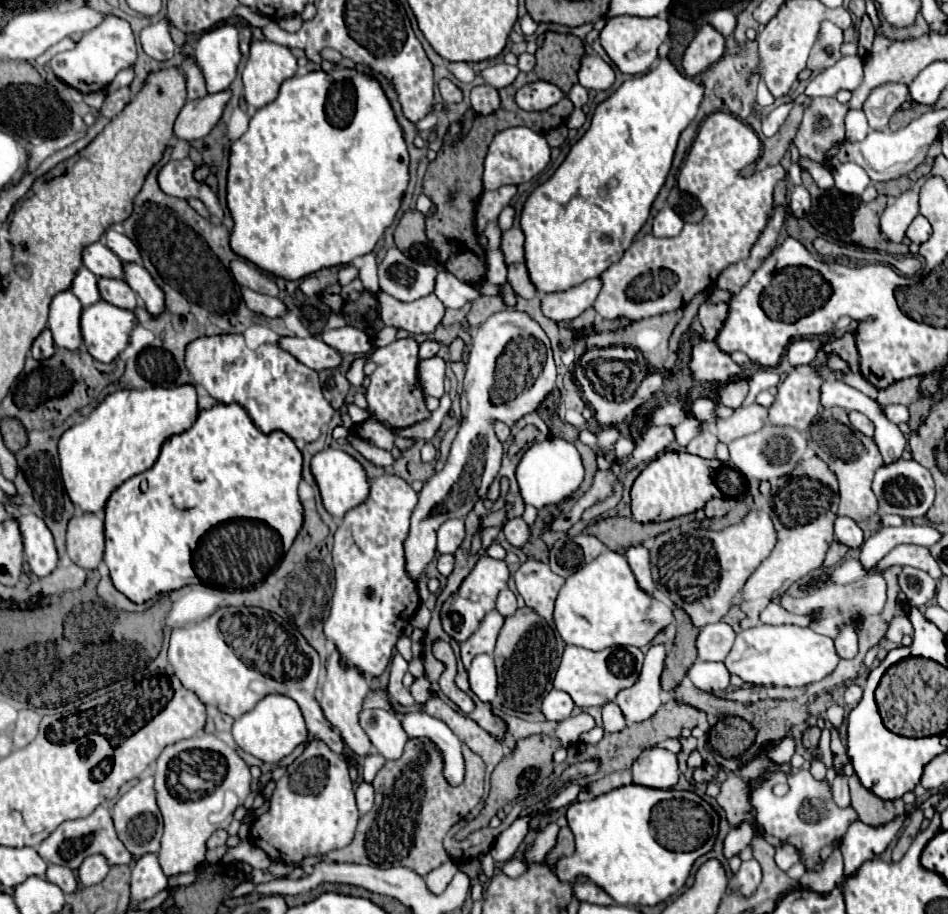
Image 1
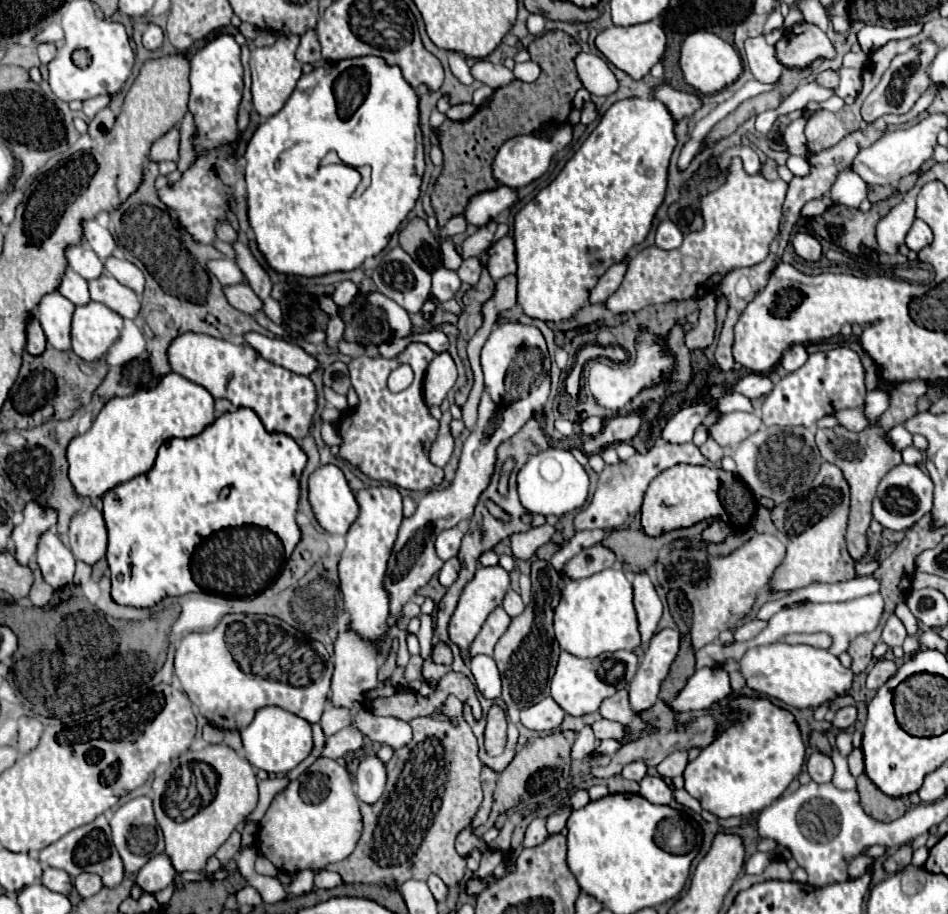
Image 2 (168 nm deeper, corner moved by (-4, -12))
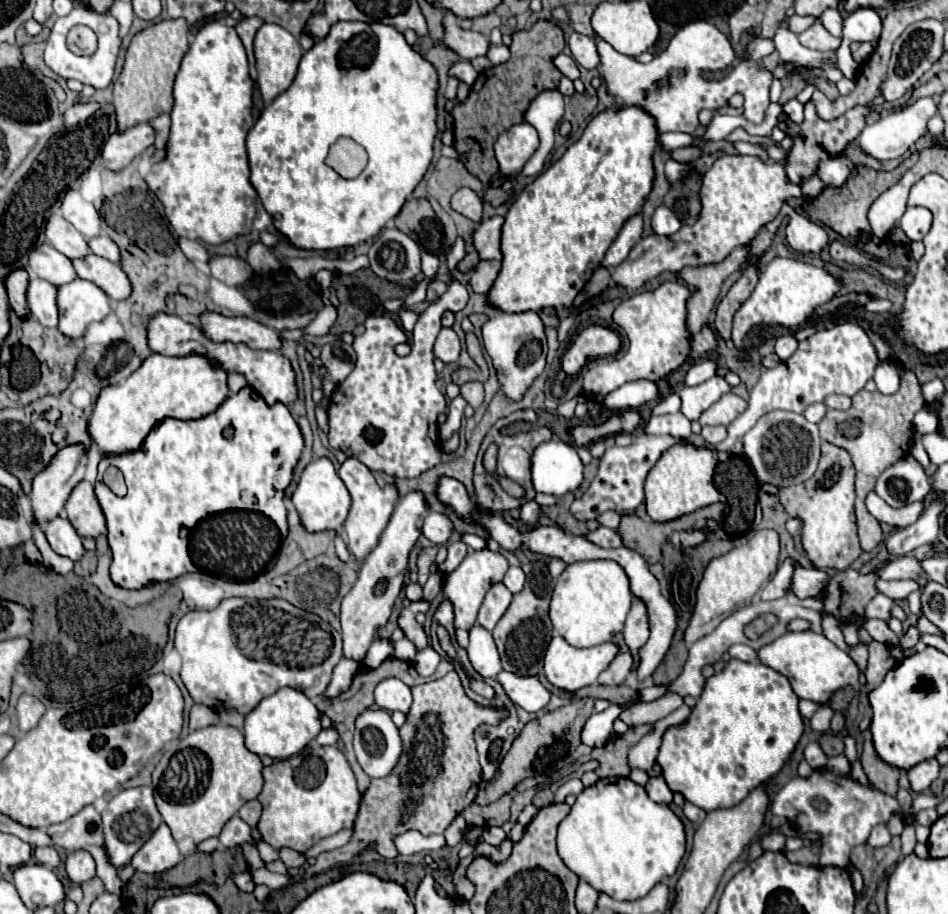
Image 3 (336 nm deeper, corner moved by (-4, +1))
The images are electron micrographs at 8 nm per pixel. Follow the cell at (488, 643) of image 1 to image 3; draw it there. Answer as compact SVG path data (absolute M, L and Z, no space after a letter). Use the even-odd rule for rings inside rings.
M497 583L493 585L485 599L483 599L483 605L479 609L479 615L477 615L477 623L483 625L487 631L491 631L495 627L495 623L503 617L503 613L507 611L509 603L511 603L511 597L513 593L503 585L503 583Z

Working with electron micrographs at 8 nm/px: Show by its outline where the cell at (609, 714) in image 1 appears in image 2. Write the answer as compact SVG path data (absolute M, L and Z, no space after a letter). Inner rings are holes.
M619 690L619 694L607 698L607 702L603 702L603 706L599 708L599 712L601 712L603 718L619 722L625 728L629 728L631 722L633 722L633 718L635 718L635 712L631 710L631 706L627 702L627 690Z

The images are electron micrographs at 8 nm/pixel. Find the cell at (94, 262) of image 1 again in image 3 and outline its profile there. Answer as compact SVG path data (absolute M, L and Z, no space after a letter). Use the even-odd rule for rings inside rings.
M53 213L47 223L45 223L45 237L47 241L63 255L67 255L69 259L75 257L85 257L89 253L87 249L87 241L83 239L83 235L69 223L65 221L61 215Z

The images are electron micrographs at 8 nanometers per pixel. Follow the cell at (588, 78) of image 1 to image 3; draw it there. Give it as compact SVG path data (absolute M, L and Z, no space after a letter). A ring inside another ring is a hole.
M573 31L569 37L569 49L573 53L573 59L579 65L583 65L585 69L593 69L599 65L599 55L597 55L597 49L595 49L595 43L591 41L591 37Z

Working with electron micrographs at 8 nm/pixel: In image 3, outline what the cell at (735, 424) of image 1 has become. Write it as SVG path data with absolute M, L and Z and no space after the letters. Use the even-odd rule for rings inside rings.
M725 393L715 405L705 409L699 417L701 425L729 425L747 409L747 401L735 393Z

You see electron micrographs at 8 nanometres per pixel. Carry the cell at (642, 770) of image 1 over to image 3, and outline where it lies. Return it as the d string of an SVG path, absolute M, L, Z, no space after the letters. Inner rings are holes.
M651 777L649 783L645 785L645 791L659 805L671 805L671 801L673 801L673 793L661 777Z

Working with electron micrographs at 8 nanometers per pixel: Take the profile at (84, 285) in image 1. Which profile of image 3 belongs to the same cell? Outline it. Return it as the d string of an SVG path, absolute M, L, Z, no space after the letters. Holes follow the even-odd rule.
M49 243L37 245L29 253L27 271L39 279L49 281L51 285L63 285L77 277L75 269L71 265L71 259L67 259L63 253L59 253Z

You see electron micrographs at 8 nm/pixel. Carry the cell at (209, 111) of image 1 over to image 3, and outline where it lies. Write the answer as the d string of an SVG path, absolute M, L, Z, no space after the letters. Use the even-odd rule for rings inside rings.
M139 123L131 129L113 133L101 151L103 159L107 161L105 169L115 173L125 169L149 145L153 145L153 129L149 123Z

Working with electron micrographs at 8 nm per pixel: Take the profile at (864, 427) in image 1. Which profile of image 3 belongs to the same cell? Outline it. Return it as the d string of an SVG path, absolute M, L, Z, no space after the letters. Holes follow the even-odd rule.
M827 395L823 399L823 403L829 407L829 409L849 409L851 407L851 399L847 395Z

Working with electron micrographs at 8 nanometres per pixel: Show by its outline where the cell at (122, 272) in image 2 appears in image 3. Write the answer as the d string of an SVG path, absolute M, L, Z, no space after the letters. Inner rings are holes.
M99 235L99 237L89 239L87 243L89 243L91 253L95 253L95 255L99 255L99 257L105 257L105 259L109 259L109 261L113 261L113 263L119 263L119 247L117 247L109 237Z

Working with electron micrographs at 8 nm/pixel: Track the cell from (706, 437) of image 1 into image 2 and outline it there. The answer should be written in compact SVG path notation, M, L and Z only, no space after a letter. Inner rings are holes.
M709 438L699 450L701 450L701 454L703 454L709 462L713 462L713 464L719 464L721 458L723 458L723 448L721 448L713 438Z

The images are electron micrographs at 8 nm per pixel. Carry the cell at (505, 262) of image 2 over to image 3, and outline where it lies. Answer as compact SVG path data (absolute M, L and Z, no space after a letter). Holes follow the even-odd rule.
M495 215L491 219L483 219L473 231L473 247L479 259L497 259L501 261L499 243L501 243L501 227L503 217Z

